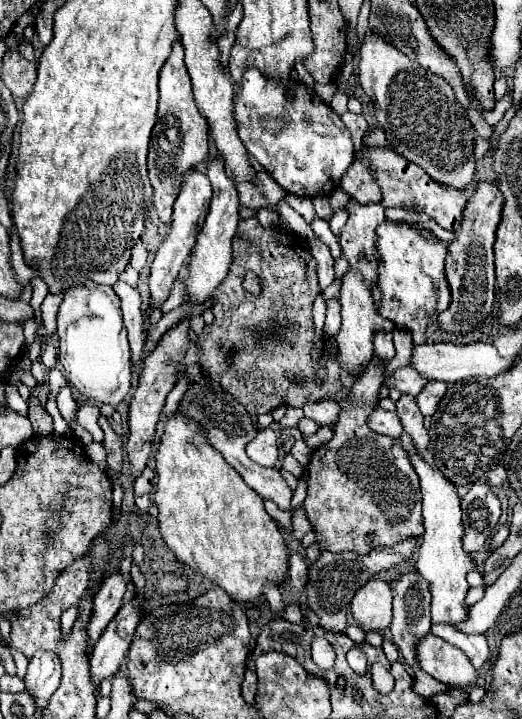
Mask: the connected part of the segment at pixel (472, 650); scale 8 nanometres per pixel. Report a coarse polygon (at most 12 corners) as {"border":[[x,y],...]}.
{"border":[[449,624],[431,632],[461,648],[477,670],[487,658],[483,634],[461,634]]}

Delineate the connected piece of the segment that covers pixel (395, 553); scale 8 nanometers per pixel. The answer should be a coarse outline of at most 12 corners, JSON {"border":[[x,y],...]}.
{"border":[[417,540],[321,556],[309,566],[307,608],[345,632],[355,592],[409,560]]}

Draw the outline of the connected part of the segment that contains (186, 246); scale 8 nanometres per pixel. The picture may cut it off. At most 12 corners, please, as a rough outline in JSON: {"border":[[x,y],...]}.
{"border":[[199,170],[185,174],[171,232],[149,276],[151,304],[167,300],[211,202]]}

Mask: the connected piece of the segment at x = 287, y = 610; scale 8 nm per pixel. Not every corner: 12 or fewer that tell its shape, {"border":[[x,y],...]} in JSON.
{"border":[[287,604],[279,616],[287,622],[301,622],[297,604]]}

